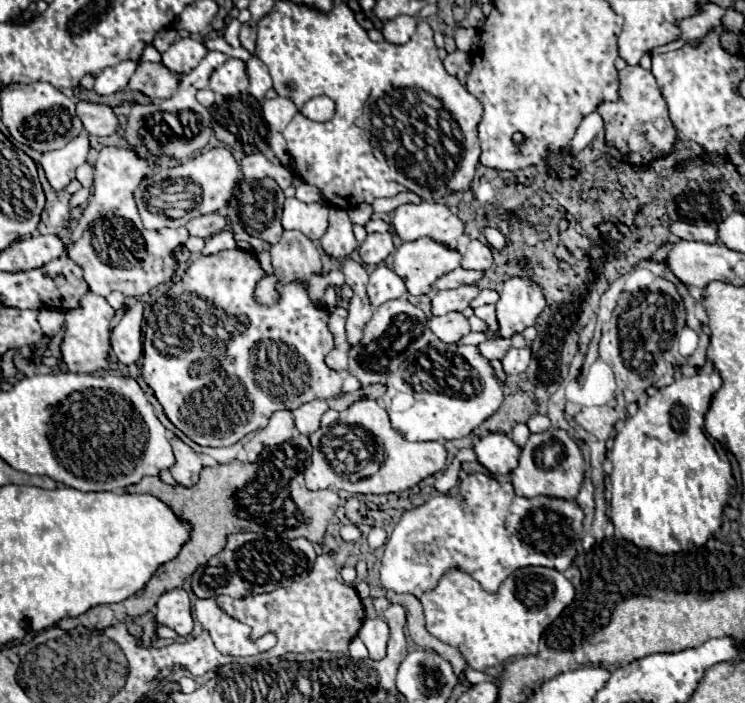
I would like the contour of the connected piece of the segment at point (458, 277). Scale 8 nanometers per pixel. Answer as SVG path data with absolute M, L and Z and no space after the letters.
M456 268L456 270L440 276L432 286L436 290L450 290L450 288L458 288L458 286L464 286L464 284L476 284L480 280L480 276L482 276L482 272Z

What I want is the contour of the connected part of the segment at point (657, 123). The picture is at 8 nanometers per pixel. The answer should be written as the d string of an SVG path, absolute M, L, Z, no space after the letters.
M626 66L620 72L620 100L600 104L598 114L606 126L606 144L616 148L630 164L646 166L658 158L658 154L670 154L672 146L676 144L676 128L672 126L668 106L656 84L656 78L642 66Z

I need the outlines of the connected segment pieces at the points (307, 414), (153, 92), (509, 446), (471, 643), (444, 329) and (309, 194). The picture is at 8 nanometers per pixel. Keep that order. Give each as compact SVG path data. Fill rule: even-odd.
M316 400L316 402L306 402L304 406L294 410L294 420L296 420L296 428L310 436L312 432L316 432L320 428L320 418L322 414L328 410L328 400Z
M138 62L134 76L128 82L128 90L146 94L148 98L170 98L180 82L180 74L168 70L162 62Z
M490 432L476 440L476 458L492 474L510 474L516 468L520 448L502 432Z
M526 566L510 574L496 594L488 594L474 584L470 574L448 570L438 586L420 598L426 616L426 628L438 640L450 640L466 658L466 666L484 672L512 656L528 656L538 652L538 640L544 628L554 622L560 612L574 600L574 586L562 572L544 566Z
M450 312L450 314L438 316L438 318L432 316L430 328L442 342L458 342L462 336L466 336L470 332L470 324L468 324L466 316L460 312Z
M302 184L296 188L296 198L302 202L320 202L322 194L320 194L320 190L316 190L316 186Z

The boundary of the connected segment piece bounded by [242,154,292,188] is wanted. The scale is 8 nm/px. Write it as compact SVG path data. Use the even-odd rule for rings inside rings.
M250 154L244 156L242 160L242 172L248 180L262 180L266 176L274 178L282 188L284 184L288 184L288 180L292 182L292 174L288 168L284 168L278 160L268 160L264 154Z

